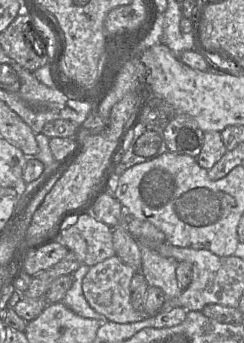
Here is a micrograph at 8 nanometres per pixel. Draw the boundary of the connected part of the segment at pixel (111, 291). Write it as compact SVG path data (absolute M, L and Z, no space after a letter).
M114 255L90 267L83 278L83 294L89 305L97 313L112 322L125 324L154 317L147 315L143 310L134 309L131 304L130 284L134 274L135 270L130 265L124 263L117 255Z

